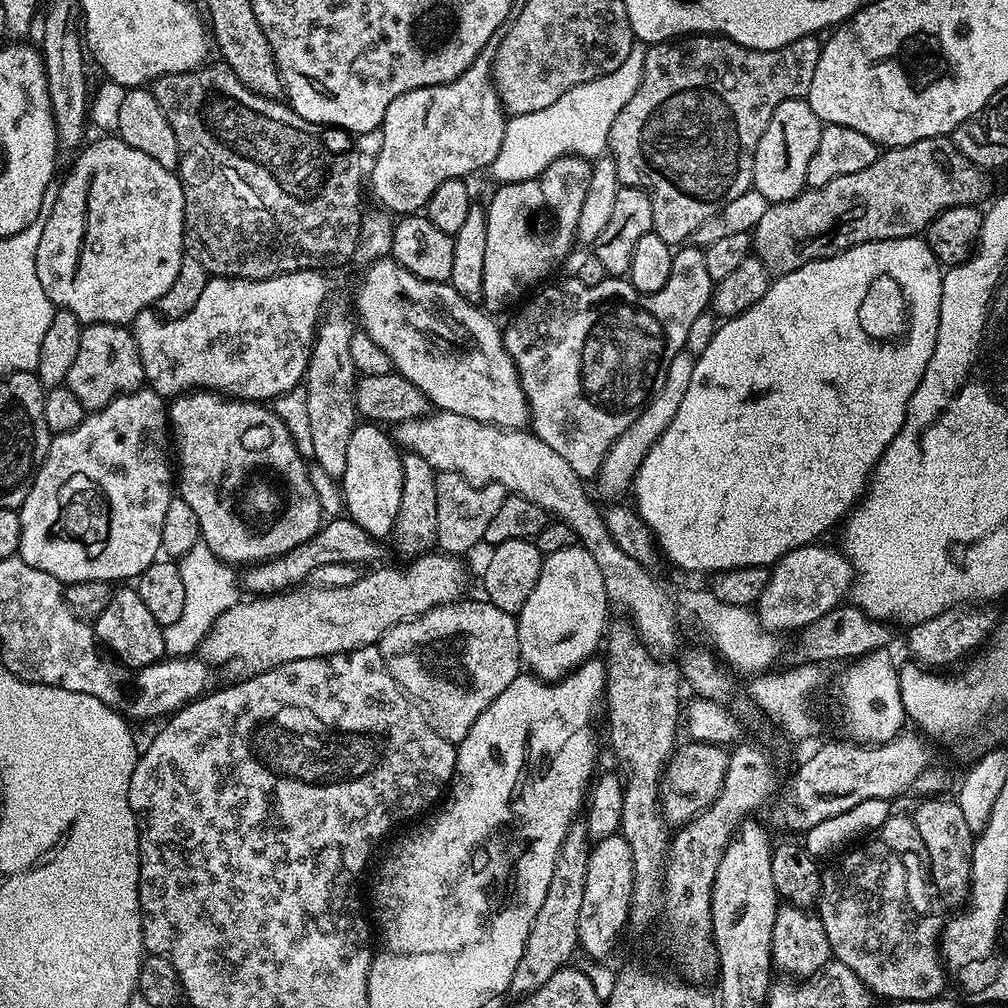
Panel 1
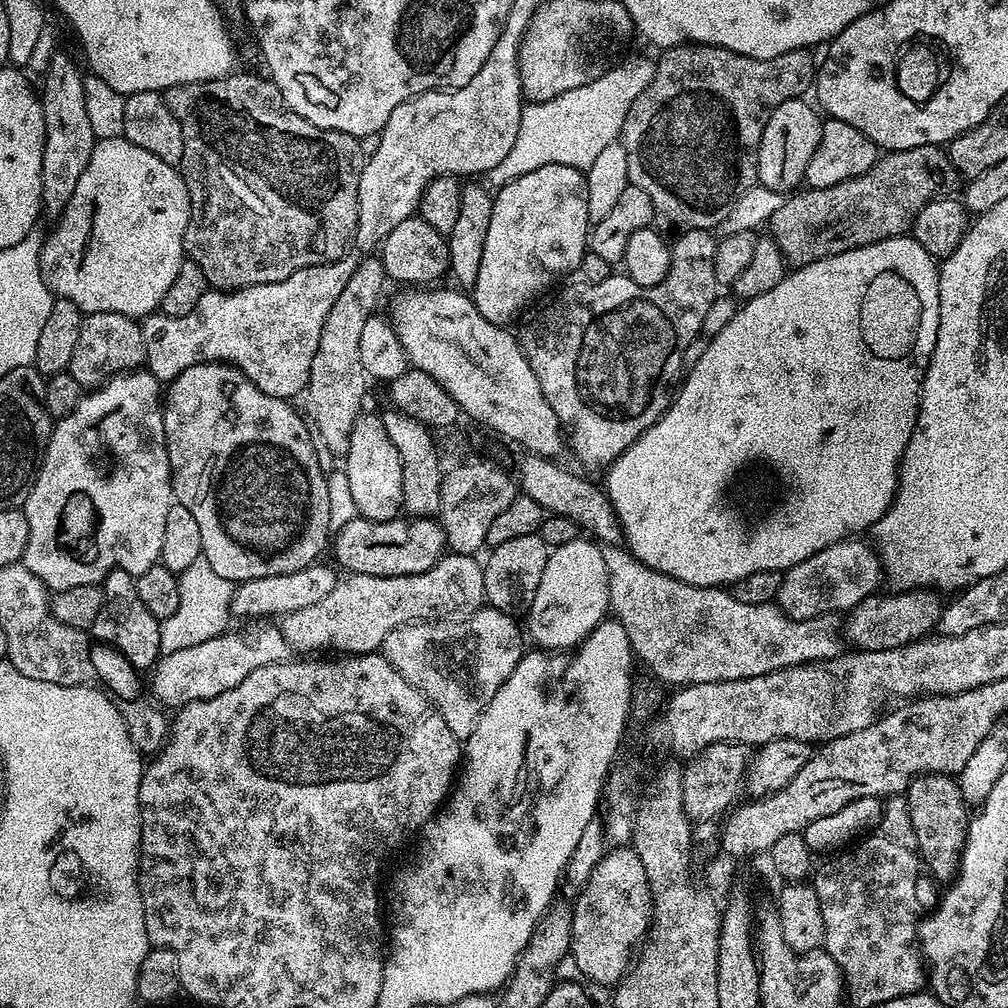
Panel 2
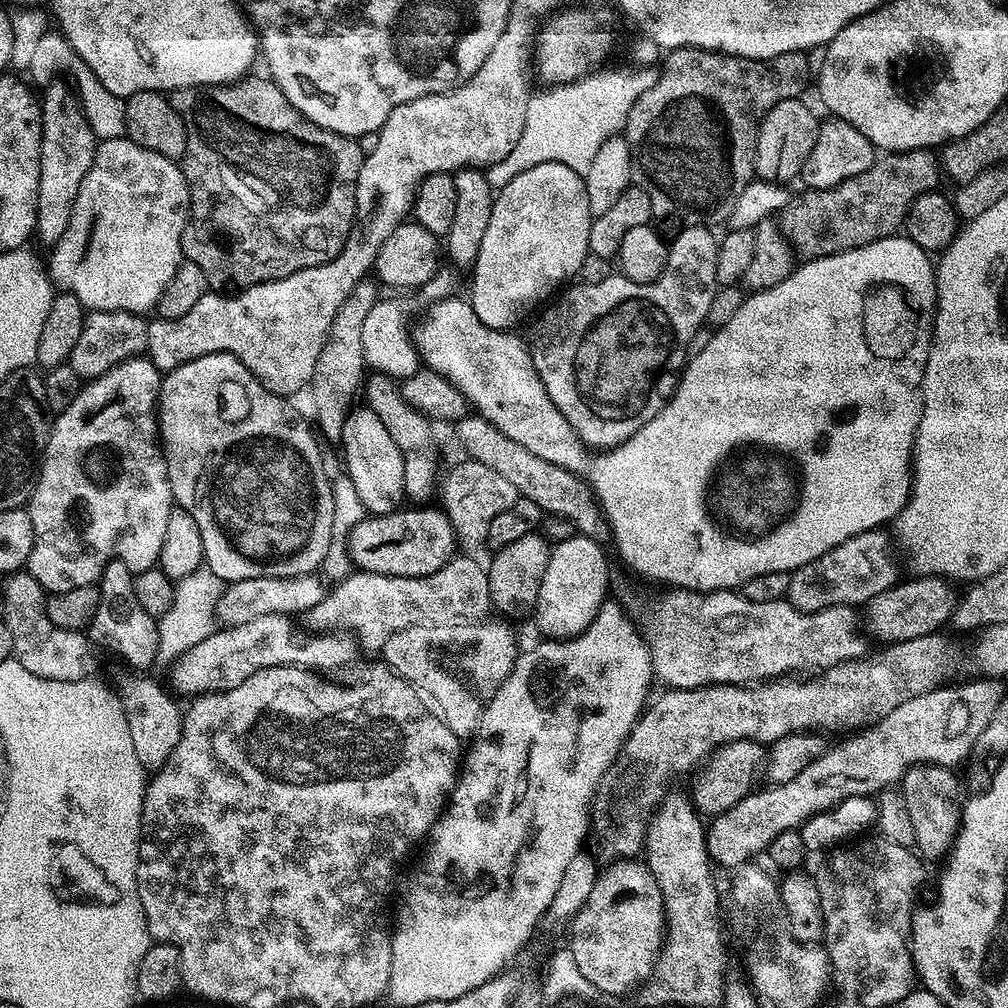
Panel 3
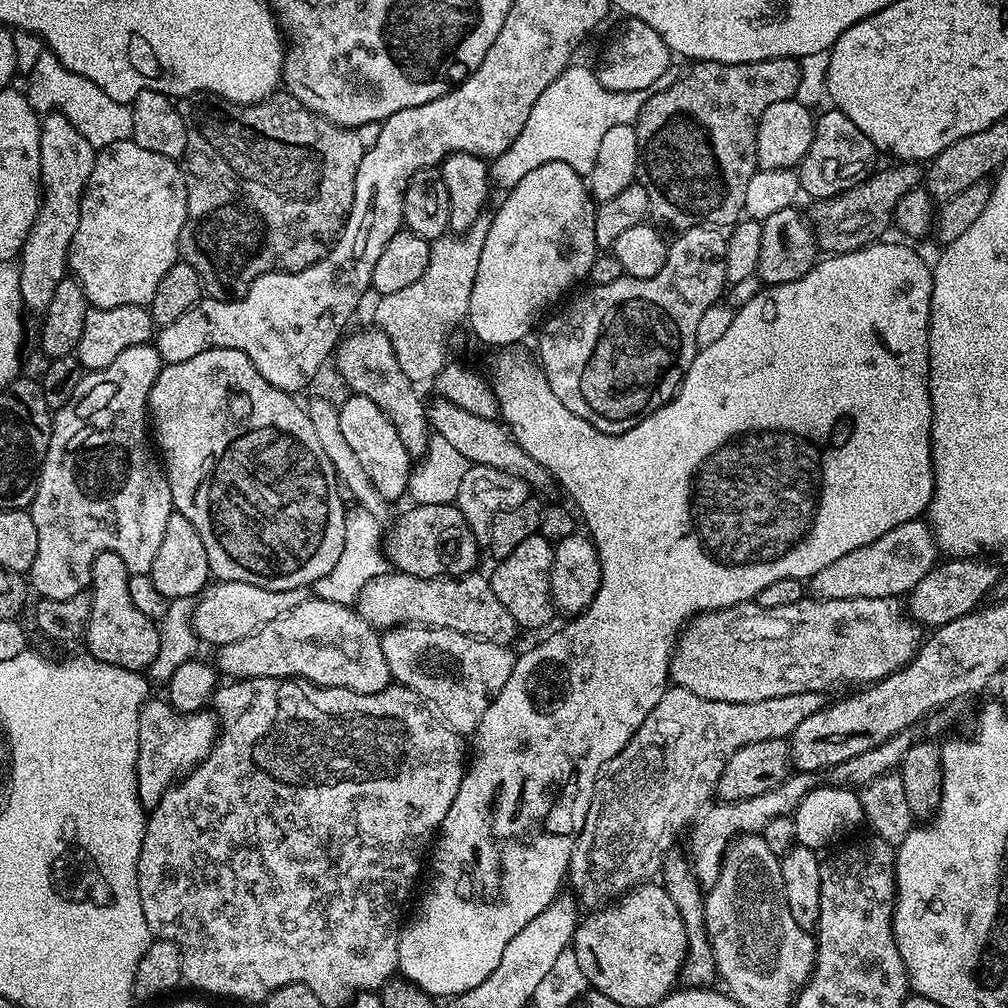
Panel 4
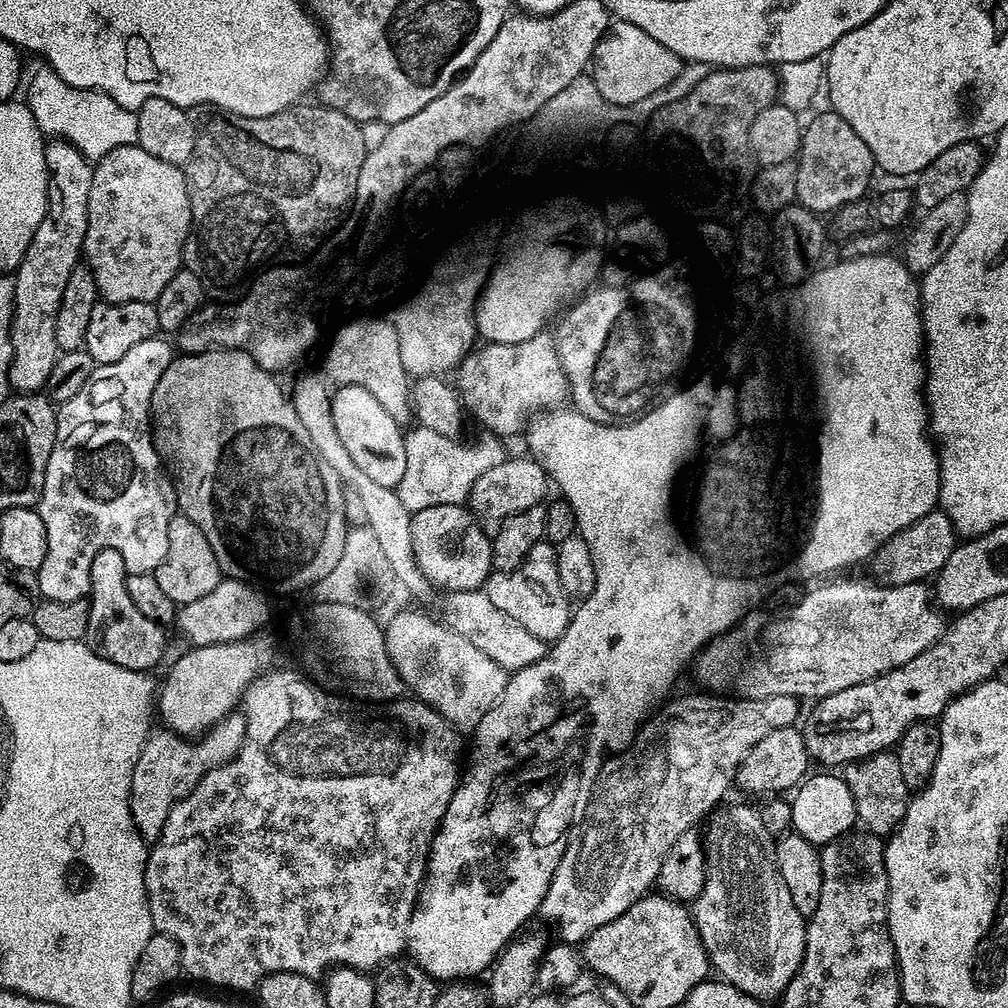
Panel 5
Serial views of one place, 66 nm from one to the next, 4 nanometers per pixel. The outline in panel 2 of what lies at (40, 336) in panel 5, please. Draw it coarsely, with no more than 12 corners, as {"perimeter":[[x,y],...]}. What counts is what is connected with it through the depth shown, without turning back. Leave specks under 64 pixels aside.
{"perimeter":[[43,73],[42,212],[59,218],[97,138],[84,76]]}

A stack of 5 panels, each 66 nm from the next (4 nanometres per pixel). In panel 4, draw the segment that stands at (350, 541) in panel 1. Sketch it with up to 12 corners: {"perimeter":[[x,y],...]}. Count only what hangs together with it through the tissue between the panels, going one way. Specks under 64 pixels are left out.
{"perimeter":[[455,503],[411,506],[384,556],[423,580],[467,576],[480,556]]}

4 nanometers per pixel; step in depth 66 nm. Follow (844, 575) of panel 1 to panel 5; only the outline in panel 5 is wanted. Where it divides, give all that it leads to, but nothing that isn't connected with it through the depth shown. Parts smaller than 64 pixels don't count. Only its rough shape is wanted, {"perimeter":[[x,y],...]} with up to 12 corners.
{"perimeter":[[934,510],[876,553],[881,581],[918,584],[957,545],[952,519]]}

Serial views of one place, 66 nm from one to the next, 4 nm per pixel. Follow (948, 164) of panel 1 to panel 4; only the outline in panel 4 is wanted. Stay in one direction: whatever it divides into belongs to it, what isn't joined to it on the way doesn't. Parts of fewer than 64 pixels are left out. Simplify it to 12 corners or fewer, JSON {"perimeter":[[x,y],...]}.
{"perimeter":[[915,163],[873,171],[807,209],[819,251],[875,244],[898,198],[921,187]]}

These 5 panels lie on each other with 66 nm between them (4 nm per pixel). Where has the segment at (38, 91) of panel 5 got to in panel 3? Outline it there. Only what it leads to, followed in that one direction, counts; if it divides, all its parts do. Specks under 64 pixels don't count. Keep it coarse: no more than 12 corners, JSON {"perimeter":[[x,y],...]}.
{"perimeter":[[59,31],[42,35],[33,85],[67,81],[97,141],[125,135],[125,97],[110,94]]}

